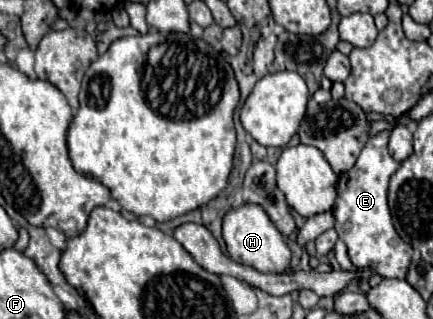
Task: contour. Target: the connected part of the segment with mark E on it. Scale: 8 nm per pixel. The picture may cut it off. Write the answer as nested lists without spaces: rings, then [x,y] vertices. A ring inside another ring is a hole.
[[[383,130],[381,134],[369,138],[355,166],[339,176],[333,214],[335,214],[335,232],[345,242],[353,266],[357,266],[359,270],[369,270],[371,274],[379,274],[383,278],[403,280],[411,264],[413,248],[401,240],[391,222],[391,211],[387,200],[389,178],[399,168],[399,164],[389,154],[387,145],[389,136],[391,131]]]

